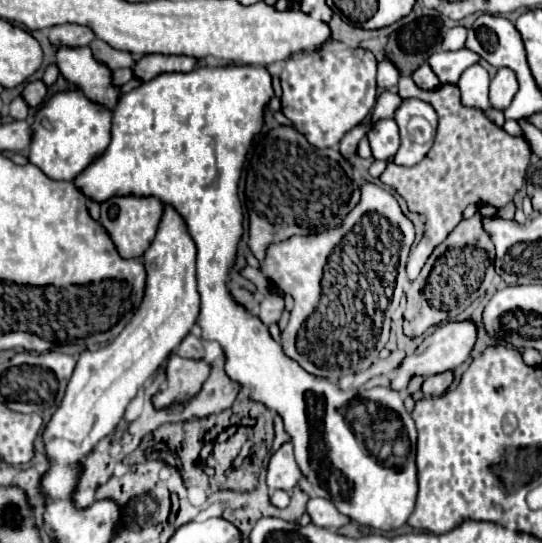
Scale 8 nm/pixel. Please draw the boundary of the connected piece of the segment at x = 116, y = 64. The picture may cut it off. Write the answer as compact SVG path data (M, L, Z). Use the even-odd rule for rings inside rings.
M95 38L91 42L91 52L95 56L97 62L105 64L109 70L117 70L117 68L131 68L133 66L133 58L129 52L123 52L123 50L115 50L111 46L107 46L103 40Z

